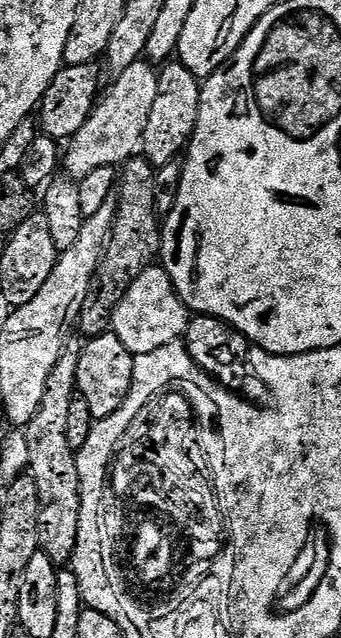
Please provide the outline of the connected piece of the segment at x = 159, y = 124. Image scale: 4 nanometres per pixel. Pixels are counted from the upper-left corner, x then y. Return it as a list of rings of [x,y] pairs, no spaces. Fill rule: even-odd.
[[[168,63],[159,70],[158,91],[150,107],[150,115],[146,119],[142,142],[142,156],[149,165],[159,167],[172,161],[175,162],[181,156],[198,119],[200,86],[201,82],[185,65]]]

